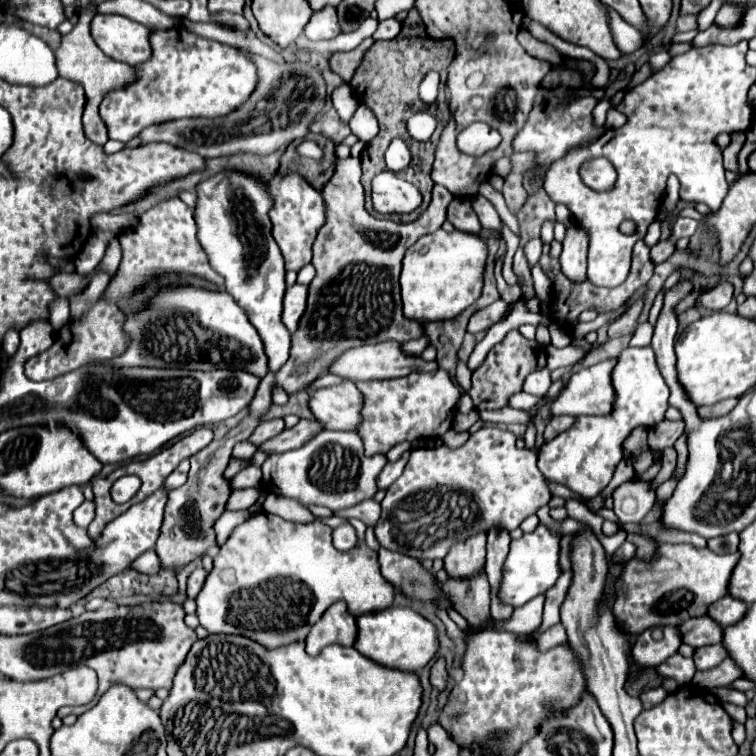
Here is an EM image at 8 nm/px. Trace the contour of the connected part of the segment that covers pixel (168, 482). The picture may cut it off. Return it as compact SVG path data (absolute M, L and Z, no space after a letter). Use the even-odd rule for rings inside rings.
M174 471L166 478L163 487L170 492L185 484L187 479L187 474L176 473L176 471Z

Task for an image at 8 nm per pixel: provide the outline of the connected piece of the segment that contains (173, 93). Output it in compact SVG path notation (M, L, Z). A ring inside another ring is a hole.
M184 26L154 30L150 34L150 48L152 56L144 64L134 66L136 68L134 80L122 88L110 90L100 104L100 114L108 126L108 136L112 140L130 142L132 136L138 136L138 132L144 130L146 126L178 118L224 118L236 108L240 108L256 88L258 68L250 58L246 58L242 52L238 52L228 44L196 36L194 32L188 32Z

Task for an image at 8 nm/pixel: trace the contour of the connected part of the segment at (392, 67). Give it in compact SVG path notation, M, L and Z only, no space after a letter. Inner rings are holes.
M416 8L410 10L406 22L410 24L410 26L406 26L406 38L400 36L400 38L394 38L394 40L388 40L388 42L374 42L374 46L366 52L362 66L356 70L356 74L350 82L350 86L356 88L358 98L364 104L368 104L368 108L376 114L378 126L382 126L380 128L382 134L374 136L362 152L362 168L364 168L364 172L368 172L372 176L378 174L378 172L388 170L386 162L384 162L384 152L386 152L392 138L402 136L404 140L410 140L408 134L406 134L406 120L412 114L432 112L436 118L440 118L432 142L438 140L442 128L448 124L448 108L444 108L440 104L440 100L436 100L434 104L424 104L418 96L418 84L430 70L436 70L442 76L442 86L444 86L446 70L448 70L450 60L452 60L450 50L454 50L454 40L448 40L448 48L442 48L442 40L432 40L432 38L424 36L424 30L420 28L422 18L420 18ZM424 40L426 40L426 46L424 46ZM442 50L448 50L448 54L444 54Z

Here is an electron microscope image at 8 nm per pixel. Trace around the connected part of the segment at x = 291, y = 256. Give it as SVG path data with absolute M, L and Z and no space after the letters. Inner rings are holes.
M276 174L268 182L268 194L274 200L274 206L268 212L272 222L272 236L278 248L282 250L282 256L286 260L286 270L298 272L302 266L310 264L314 238L322 228L322 224L326 224L324 198L320 190L312 188L310 182L300 174Z

